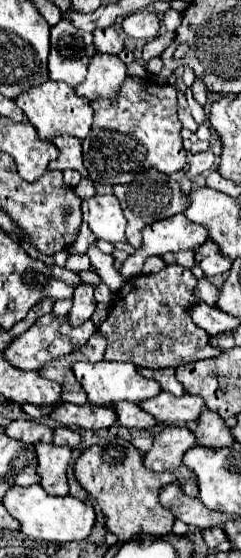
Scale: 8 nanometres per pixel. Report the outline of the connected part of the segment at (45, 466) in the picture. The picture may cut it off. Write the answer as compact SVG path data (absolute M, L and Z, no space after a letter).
M35 443L37 451L37 475L41 477L41 487L49 495L67 495L69 485L67 485L67 465L71 459L71 447L57 447L57 445L47 445L47 443Z

